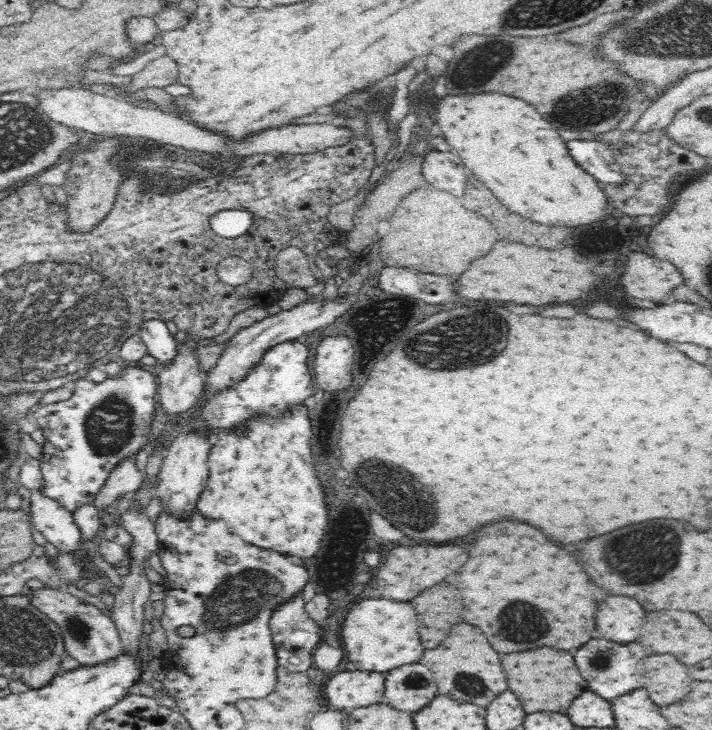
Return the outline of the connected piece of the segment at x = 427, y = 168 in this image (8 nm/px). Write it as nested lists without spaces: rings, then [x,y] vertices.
[[[430,152],[422,162],[422,170],[432,186],[456,196],[466,192],[468,174],[460,156],[450,152]]]

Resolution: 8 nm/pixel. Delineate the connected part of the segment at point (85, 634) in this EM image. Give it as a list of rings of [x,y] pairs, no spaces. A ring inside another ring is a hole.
[[[25,587],[19,593],[24,593],[24,595],[27,593],[29,604],[56,623],[63,635],[65,652],[79,662],[80,667],[106,664],[124,654],[115,622],[90,602],[73,596],[63,588],[46,587],[30,590]]]

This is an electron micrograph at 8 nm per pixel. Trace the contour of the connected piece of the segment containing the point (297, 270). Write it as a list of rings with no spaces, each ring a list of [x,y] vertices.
[[[284,248],[276,256],[276,277],[283,282],[286,289],[314,286],[318,281],[318,275],[311,270],[309,257],[300,248]]]

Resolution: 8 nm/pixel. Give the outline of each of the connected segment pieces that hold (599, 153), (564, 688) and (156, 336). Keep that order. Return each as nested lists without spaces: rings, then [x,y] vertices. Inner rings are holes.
[[[590,139],[570,140],[568,148],[576,154],[576,162],[601,183],[620,185],[627,182],[626,173],[605,143]]]
[[[538,648],[516,654],[500,654],[500,662],[504,666],[510,690],[518,696],[518,700],[522,700],[522,706],[528,714],[536,710],[552,710],[566,714],[570,702],[588,690],[584,678],[576,670],[574,660],[568,652]]]
[[[159,318],[144,319],[141,322],[138,334],[147,346],[147,353],[158,359],[158,364],[167,363],[176,354],[177,342],[166,321]]]

